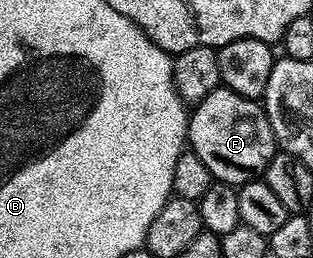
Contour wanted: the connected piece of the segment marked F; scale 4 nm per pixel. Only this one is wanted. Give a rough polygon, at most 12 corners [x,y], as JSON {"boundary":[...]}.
{"boundary":[[223,86],[187,143],[213,181],[257,179],[278,151],[263,103]]}

